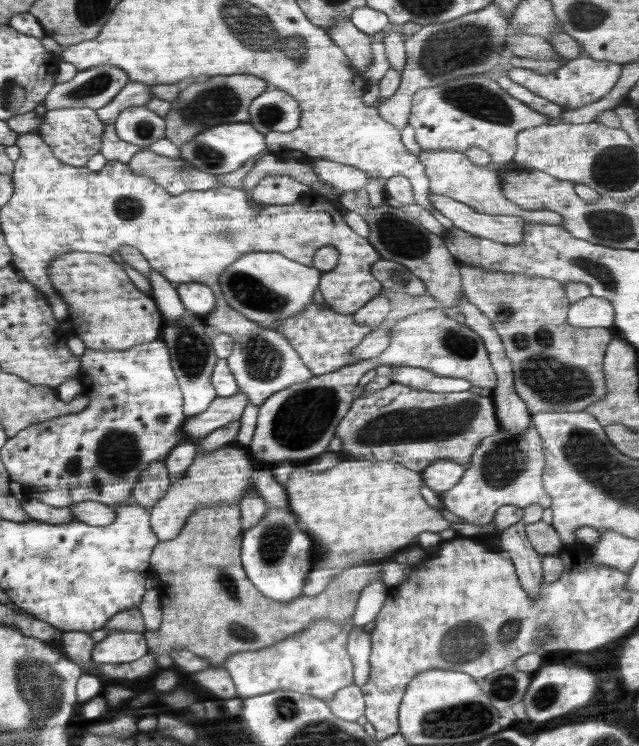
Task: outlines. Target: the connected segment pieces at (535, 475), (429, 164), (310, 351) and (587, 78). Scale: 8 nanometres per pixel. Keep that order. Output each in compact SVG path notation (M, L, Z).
M532 424L528 426L528 430L524 434L510 434L500 428L492 436L484 438L472 454L471 461L466 464L466 470L456 486L439 494L445 509L464 520L464 523L486 526L493 522L496 512L505 505L515 505L522 509L532 504L538 504L543 509L551 507L552 500L546 495L542 484L542 473L544 472L544 450L542 447L544 447L542 438Z
M428 150L418 154L418 161L422 162L426 176L429 178L429 191L440 196L448 196L456 202L471 206L476 212L504 216L520 216L524 222L532 224L558 225L561 217L552 210L524 210L515 202L508 200L498 185L497 168L492 165L476 166L472 164L464 153L452 150Z
M314 300L298 314L286 320L278 320L272 329L288 339L288 343L301 356L302 362L316 376L334 372L356 362L352 356L352 349L374 330L372 326L356 324L354 314L338 314L326 302L319 305Z
M584 55L580 58L566 61L554 73L546 75L540 75L532 70L523 68L512 68L506 73L508 73L507 78L518 82L532 93L551 100L560 107L580 108L580 106L592 104L592 102L596 102L610 93L612 88L618 83L622 70L622 65L615 62L597 61Z

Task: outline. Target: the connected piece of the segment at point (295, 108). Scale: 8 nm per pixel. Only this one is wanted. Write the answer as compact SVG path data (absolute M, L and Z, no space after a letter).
M269 87L249 106L248 122L262 134L292 132L298 128L302 110L298 101L284 90Z

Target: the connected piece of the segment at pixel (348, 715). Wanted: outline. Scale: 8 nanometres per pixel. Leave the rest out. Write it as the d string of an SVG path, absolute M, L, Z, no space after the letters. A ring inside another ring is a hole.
M352 683L336 691L334 697L329 702L332 714L338 718L354 722L364 716L365 700L361 687Z

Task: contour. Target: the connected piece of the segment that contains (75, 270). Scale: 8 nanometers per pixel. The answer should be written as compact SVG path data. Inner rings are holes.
M74 251L52 260L49 277L68 306L71 333L92 350L128 350L160 337L164 318L152 297L138 291L127 272L111 256Z

